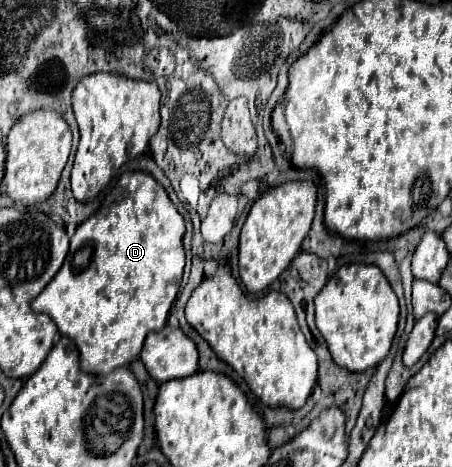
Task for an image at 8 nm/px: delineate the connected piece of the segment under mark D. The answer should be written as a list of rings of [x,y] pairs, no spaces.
[[[126,172],[126,174],[122,174],[120,180],[116,182],[116,186],[112,188],[112,192],[106,196],[102,208],[76,228],[76,234],[70,240],[70,252],[66,256],[66,262],[62,264],[62,268],[54,276],[54,280],[48,284],[48,288],[44,288],[44,292],[40,292],[40,296],[36,296],[36,300],[32,300],[32,310],[48,314],[56,322],[58,332],[68,336],[70,340],[74,340],[74,344],[78,346],[78,352],[80,352],[80,368],[82,368],[82,372],[94,374],[94,376],[106,376],[106,374],[110,374],[112,370],[116,370],[120,366],[128,366],[132,360],[138,358],[146,334],[148,332],[158,332],[160,328],[166,326],[168,312],[170,312],[172,302],[174,302],[174,298],[178,294],[178,288],[180,288],[180,282],[182,282],[182,272],[184,272],[184,244],[182,244],[182,236],[184,236],[182,214],[176,210],[176,206],[170,200],[168,192],[148,172]]]

